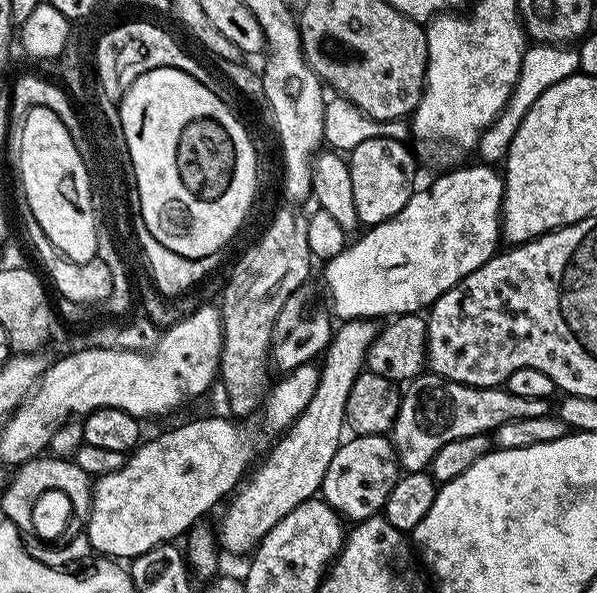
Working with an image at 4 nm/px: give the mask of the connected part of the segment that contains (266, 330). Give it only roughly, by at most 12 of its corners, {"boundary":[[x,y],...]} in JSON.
{"boundary":[[282,209],[218,304],[233,417],[270,391],[276,319],[314,265],[305,213]]}

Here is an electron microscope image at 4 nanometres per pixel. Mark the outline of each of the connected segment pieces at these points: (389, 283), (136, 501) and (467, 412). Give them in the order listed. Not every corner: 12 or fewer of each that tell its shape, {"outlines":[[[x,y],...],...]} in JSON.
{"outlines":[[[456,166],[323,265],[333,317],[419,313],[496,255],[504,177]],[[247,423],[145,439],[92,486],[93,553],[197,527],[257,459]],[[421,374],[390,439],[404,472],[446,442],[542,418],[548,400]]]}

